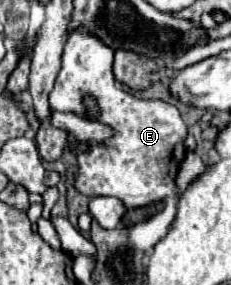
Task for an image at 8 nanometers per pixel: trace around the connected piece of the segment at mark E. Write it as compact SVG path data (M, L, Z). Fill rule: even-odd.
M85 29L71 33L65 43L65 73L57 77L55 89L49 93L49 105L55 111L105 123L115 131L115 135L105 141L87 141L89 151L79 149L79 141L67 133L67 143L77 157L73 185L79 193L87 197L117 197L127 209L179 195L175 177L185 157L187 127L177 107L165 101L143 101L117 87L113 77L113 51ZM85 97L97 101L99 115L87 113L83 105Z

